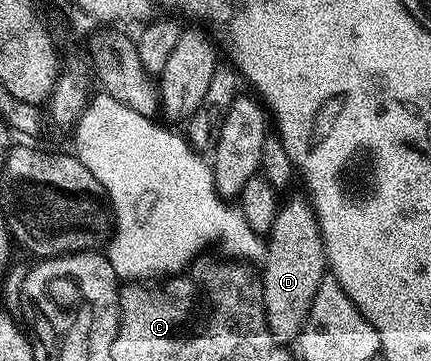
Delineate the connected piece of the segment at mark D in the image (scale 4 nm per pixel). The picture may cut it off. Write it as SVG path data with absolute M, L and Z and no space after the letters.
M292 197L281 204L276 211L276 218L272 224L272 232L267 234L268 254L264 257L262 280L264 283L264 314L268 329L281 343L292 343L299 338L304 330L310 307L314 303L314 295L326 275L326 258L324 256L324 240L320 234L320 220L311 200Z

